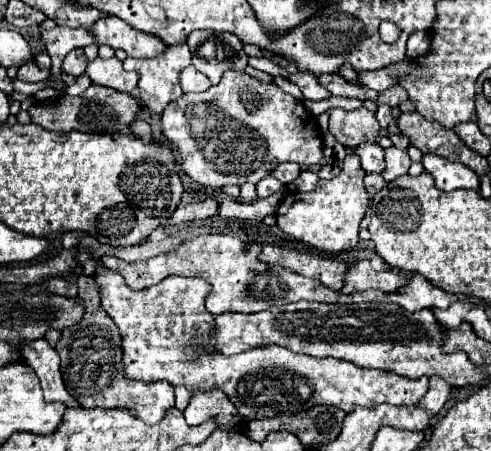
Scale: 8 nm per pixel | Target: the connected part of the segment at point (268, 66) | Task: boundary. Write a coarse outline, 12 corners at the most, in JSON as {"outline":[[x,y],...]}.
{"outline":[[250,57],[249,66],[271,76],[289,76],[275,60]]}

